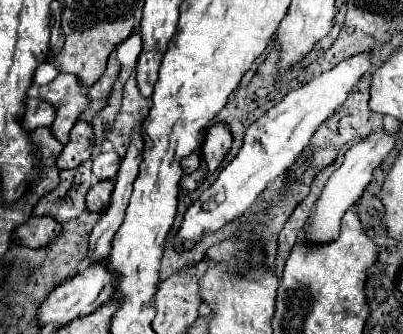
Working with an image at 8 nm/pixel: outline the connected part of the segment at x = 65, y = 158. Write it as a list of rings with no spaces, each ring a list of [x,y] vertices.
[[[76,122],[70,130],[70,142],[64,146],[62,154],[56,160],[60,170],[78,168],[86,160],[90,160],[94,150],[94,132],[88,122]]]

